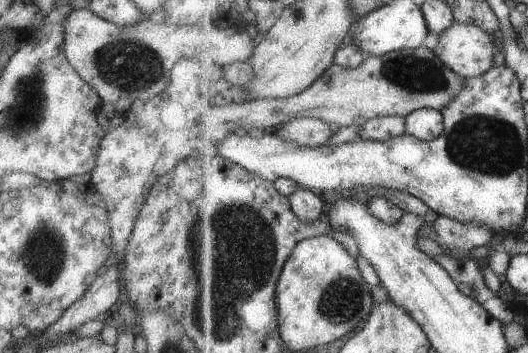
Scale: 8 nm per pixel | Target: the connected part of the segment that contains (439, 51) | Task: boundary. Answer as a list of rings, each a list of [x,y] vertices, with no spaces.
[[[452,24],[439,39],[431,42],[432,50],[463,78],[484,75],[494,66],[497,40],[477,24]]]

